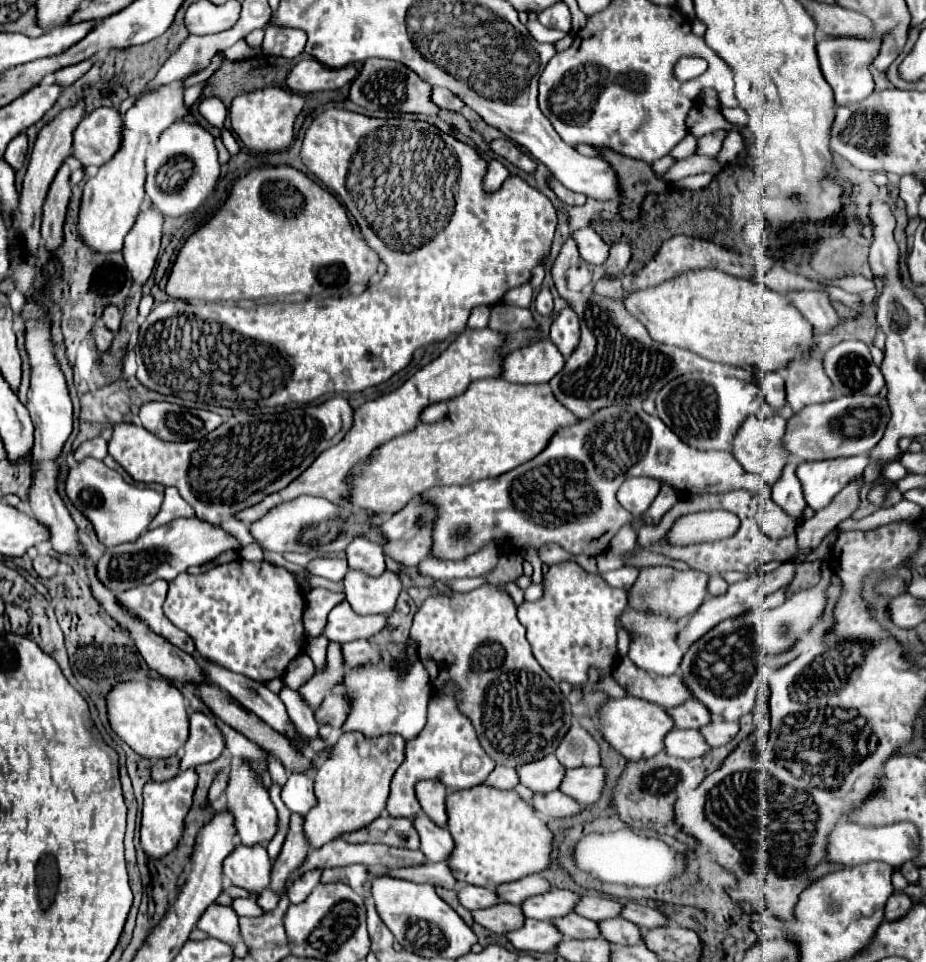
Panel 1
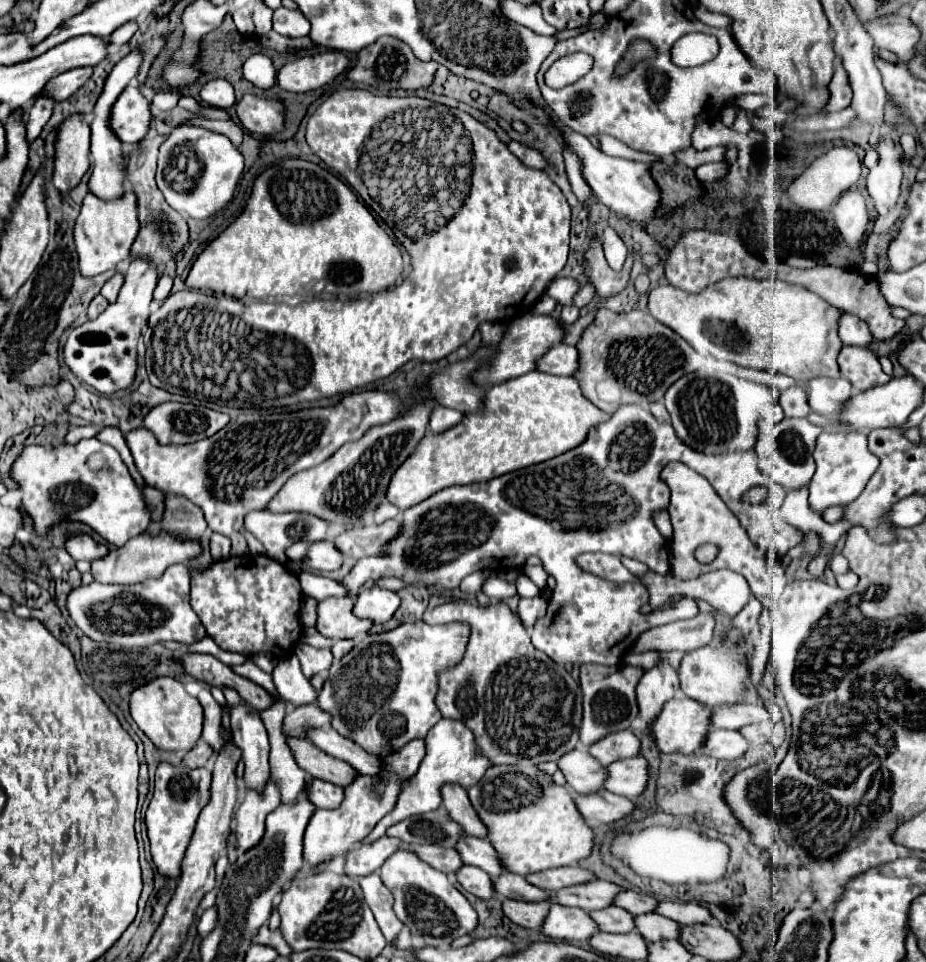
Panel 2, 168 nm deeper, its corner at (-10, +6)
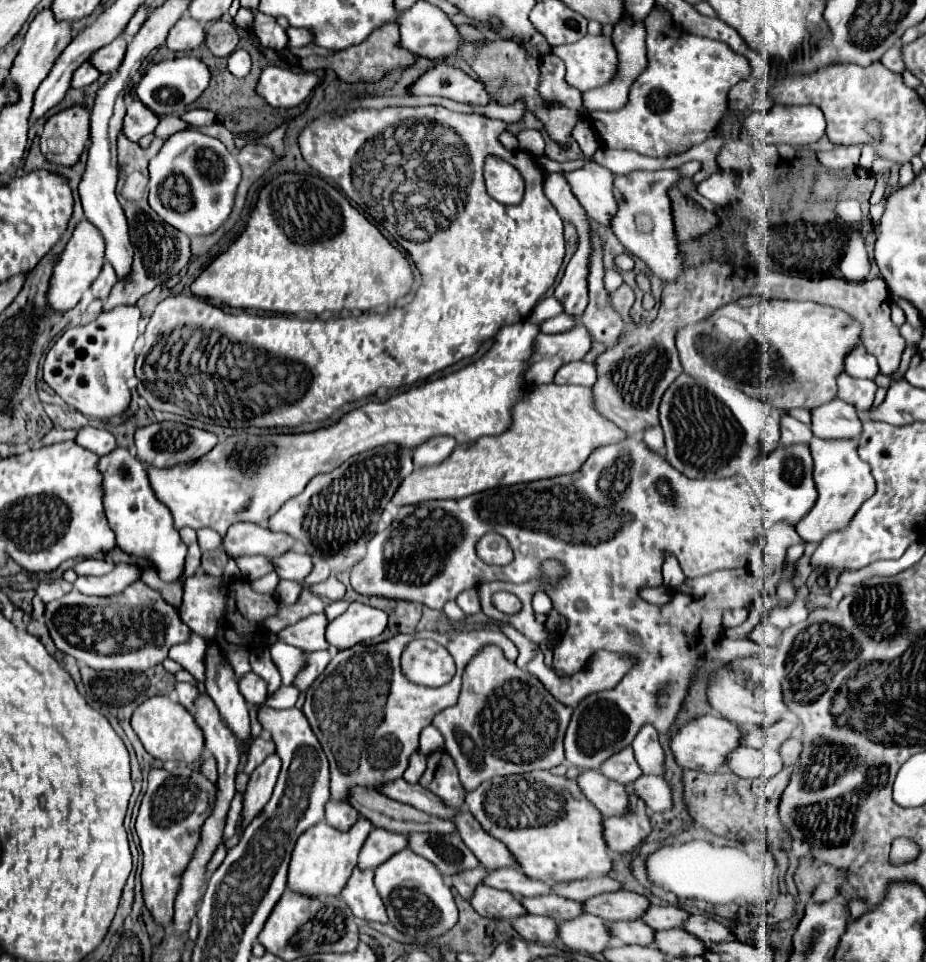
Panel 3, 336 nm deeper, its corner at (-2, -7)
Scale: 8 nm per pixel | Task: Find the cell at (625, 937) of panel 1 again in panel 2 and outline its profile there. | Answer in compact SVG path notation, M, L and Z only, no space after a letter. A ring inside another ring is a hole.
M643 913L635 917L637 931L645 941L663 941L663 939L677 939L679 935L679 923L661 917L657 913Z

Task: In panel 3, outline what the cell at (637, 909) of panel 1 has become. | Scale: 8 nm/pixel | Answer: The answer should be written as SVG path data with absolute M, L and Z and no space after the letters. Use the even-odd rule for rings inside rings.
M693 914L681 928L687 930L689 934L701 938L707 944L735 940L735 934L729 928L715 922L713 918L703 916L703 914Z

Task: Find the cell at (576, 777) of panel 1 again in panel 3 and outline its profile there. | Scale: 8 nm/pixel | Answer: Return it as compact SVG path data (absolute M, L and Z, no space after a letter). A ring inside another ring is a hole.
M643 774L637 782L633 782L633 790L639 798L645 800L651 812L667 812L673 806L671 786L667 784L665 778Z

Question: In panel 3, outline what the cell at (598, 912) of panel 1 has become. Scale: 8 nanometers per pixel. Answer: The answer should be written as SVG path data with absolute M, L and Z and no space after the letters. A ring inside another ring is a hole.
M653 906L643 916L643 922L647 922L653 930L667 930L679 928L685 918L689 918L689 912L679 906Z

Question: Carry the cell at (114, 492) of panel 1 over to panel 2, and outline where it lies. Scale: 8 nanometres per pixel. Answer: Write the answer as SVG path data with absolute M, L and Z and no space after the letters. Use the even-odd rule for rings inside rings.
M83 439L77 445L57 447L25 447L13 463L13 477L23 491L23 511L33 517L39 533L45 533L53 523L65 519L83 521L115 547L147 531L151 509L143 491L135 485L127 465L117 457L111 445L97 439Z

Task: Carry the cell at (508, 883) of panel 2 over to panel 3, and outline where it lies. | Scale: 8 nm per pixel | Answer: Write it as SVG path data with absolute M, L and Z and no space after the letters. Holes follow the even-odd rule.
M557 894L535 896L535 898L521 898L521 904L527 908L529 914L543 914L557 922L565 922L583 914L583 904L573 902L569 898L559 898Z

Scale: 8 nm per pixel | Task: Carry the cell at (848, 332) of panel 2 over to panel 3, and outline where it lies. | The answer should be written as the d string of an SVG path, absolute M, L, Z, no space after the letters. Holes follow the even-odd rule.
M857 346L847 358L845 358L845 372L853 378L869 378L875 380L875 376L879 374L879 366L877 366L877 358L873 358L873 354L869 354L865 350L865 346Z

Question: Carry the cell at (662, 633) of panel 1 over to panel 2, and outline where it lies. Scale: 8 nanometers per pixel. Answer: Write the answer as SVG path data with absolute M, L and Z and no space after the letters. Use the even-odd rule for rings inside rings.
M659 659L659 663L651 671L647 671L637 685L637 705L643 721L651 723L659 715L663 703L673 699L677 691L677 671L667 659Z

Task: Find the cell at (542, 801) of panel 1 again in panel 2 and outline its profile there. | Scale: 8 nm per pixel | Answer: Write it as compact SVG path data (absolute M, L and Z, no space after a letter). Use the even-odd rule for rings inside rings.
M609 791L589 793L589 795L575 795L573 801L577 805L577 811L585 819L595 819L595 827L619 821L619 819L627 817L635 807L635 803L629 801L627 797L613 795Z

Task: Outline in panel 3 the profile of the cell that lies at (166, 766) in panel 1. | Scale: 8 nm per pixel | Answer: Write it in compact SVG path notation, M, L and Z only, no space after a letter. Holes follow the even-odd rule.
M205 754L205 762L201 766L201 772L211 780L211 782L217 782L217 762L211 754Z

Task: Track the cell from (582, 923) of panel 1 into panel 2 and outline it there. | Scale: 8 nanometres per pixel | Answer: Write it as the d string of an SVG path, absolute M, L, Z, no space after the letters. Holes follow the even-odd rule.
M611 905L611 907L599 909L599 911L591 911L589 915L597 923L599 931L605 931L605 933L631 933L631 931L635 931L633 915L621 907Z

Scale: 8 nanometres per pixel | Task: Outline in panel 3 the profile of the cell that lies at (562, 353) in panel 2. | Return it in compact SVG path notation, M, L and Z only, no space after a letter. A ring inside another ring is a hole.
M569 362L565 364L557 376L557 384L579 384L579 386L593 386L597 382L597 372L593 364L587 362Z

